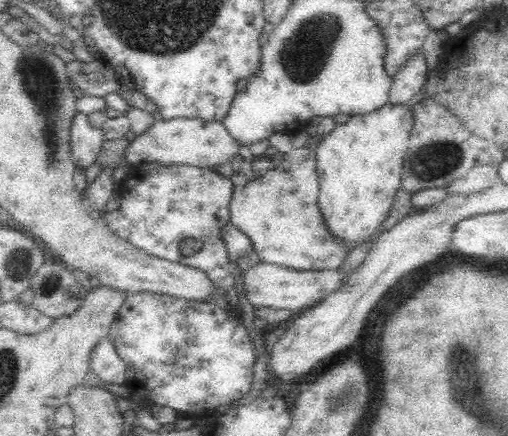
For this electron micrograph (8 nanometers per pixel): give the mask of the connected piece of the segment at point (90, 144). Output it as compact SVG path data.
M76 113L71 131L71 158L73 164L84 171L92 167L96 162L96 157L100 153L103 141L103 131L94 129L83 113Z

